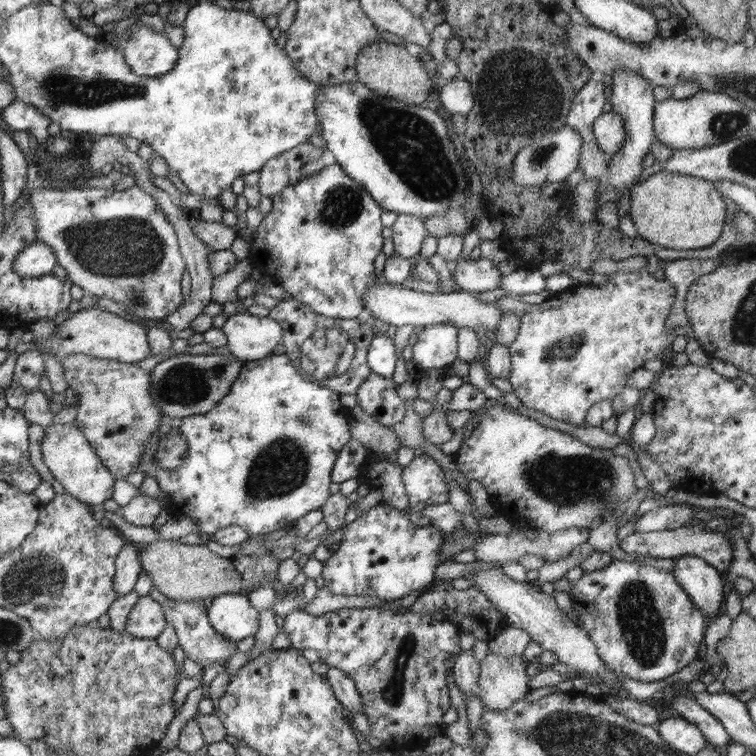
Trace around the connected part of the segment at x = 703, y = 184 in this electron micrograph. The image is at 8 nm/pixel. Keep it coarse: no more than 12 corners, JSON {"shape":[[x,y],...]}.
{"shape":[[659,171],[629,189],[637,236],[712,246],[726,202],[715,184]]}

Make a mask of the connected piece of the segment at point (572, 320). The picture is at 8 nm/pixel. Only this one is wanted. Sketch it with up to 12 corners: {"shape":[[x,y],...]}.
{"shape":[[645,266],[529,304],[521,404],[575,426],[666,358],[672,282]]}

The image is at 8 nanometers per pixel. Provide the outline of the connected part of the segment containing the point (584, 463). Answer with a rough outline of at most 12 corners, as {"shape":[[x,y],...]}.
{"shape":[[504,409],[454,454],[496,515],[590,530],[629,458]]}

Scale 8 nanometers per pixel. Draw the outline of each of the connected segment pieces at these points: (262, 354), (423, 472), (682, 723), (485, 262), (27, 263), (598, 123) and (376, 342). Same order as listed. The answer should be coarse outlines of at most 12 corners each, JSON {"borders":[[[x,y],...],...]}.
{"borders":[[[227,317],[225,347],[243,362],[269,357],[284,338],[277,319]],[[428,453],[402,476],[411,503],[448,502],[447,476]],[[685,718],[657,724],[661,737],[689,755],[706,746],[704,732]],[[460,258],[450,266],[461,291],[500,288],[505,276],[488,258]],[[44,242],[30,245],[14,262],[22,278],[52,274],[57,264]],[[616,111],[593,124],[595,140],[608,156],[627,140],[625,121]],[[376,333],[367,348],[371,371],[392,378],[396,346]]]}

